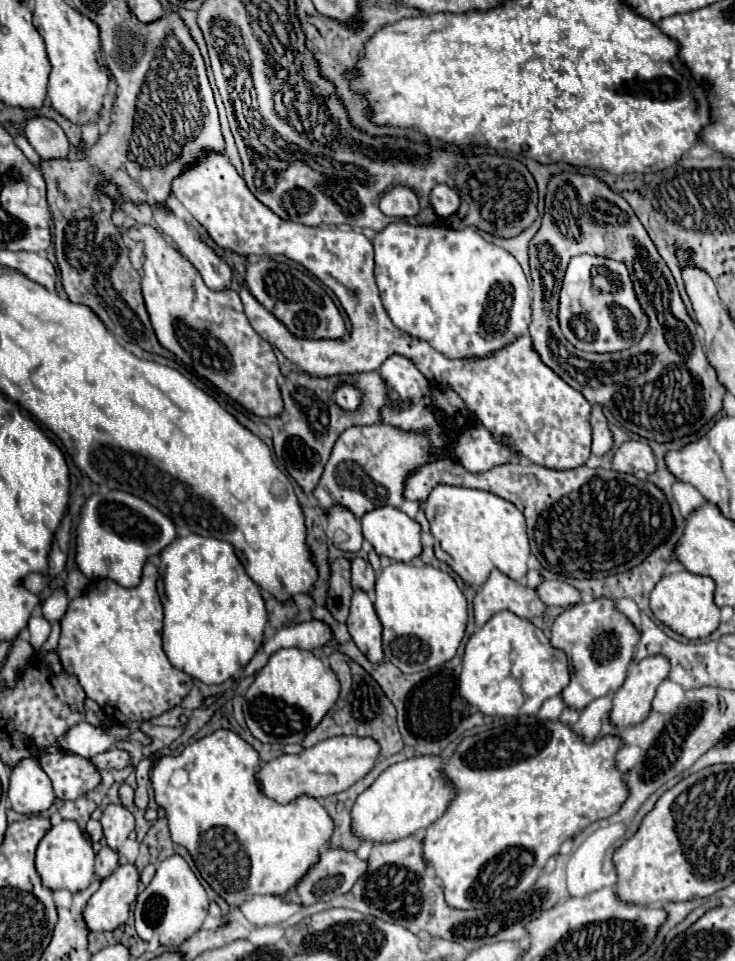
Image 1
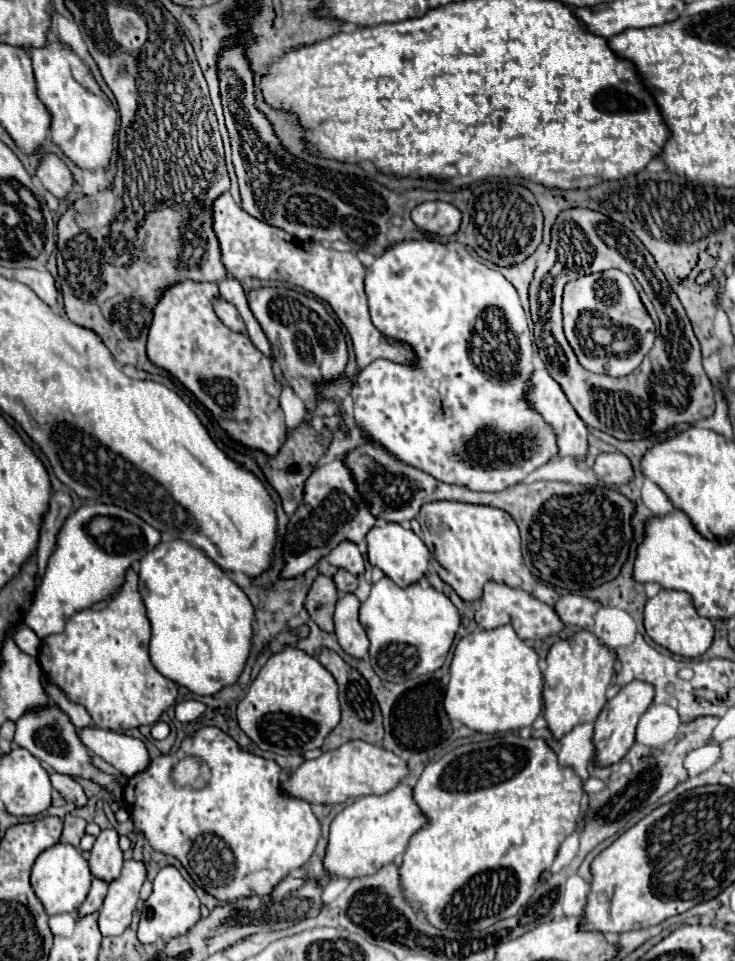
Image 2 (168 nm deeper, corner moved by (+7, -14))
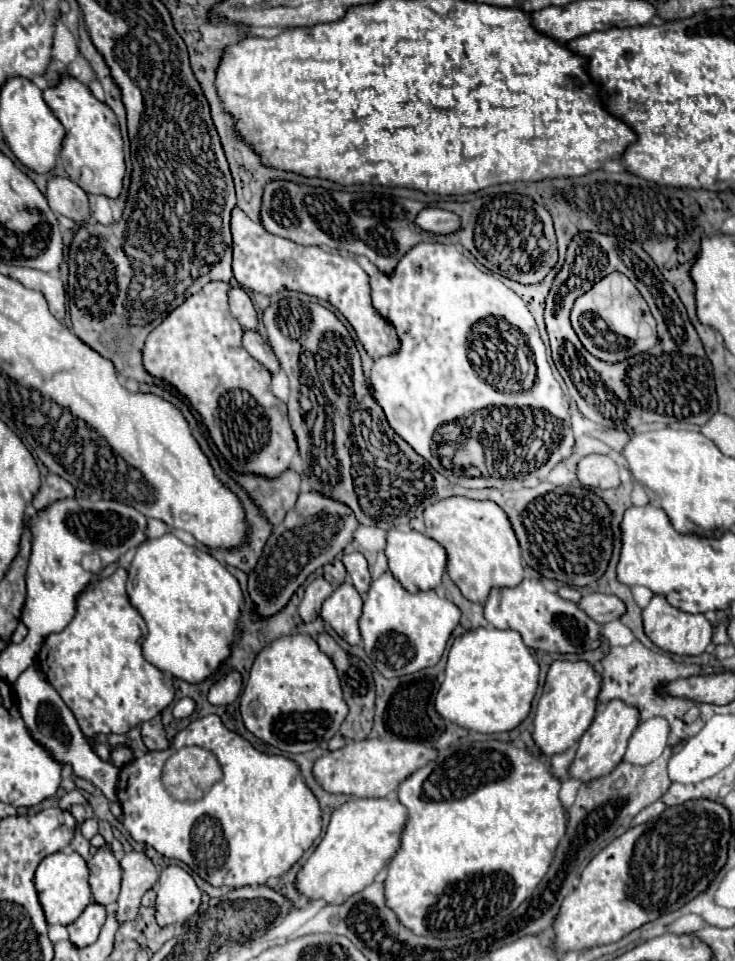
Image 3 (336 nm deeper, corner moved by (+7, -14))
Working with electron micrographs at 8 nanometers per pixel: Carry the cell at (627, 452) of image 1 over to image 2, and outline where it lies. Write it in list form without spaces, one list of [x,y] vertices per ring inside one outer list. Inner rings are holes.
[[[599,454],[593,466],[597,478],[607,484],[607,486],[619,486],[619,484],[627,484],[629,480],[633,480],[633,466],[631,460],[621,454]]]

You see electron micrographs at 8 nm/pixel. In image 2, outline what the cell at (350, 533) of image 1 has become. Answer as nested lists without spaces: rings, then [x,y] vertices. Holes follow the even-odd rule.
[[[343,540],[337,548],[333,548],[333,552],[329,552],[327,560],[335,568],[349,570],[351,574],[357,574],[357,576],[361,576],[363,570],[365,570],[363,568],[363,556],[361,556],[359,548],[349,540]]]

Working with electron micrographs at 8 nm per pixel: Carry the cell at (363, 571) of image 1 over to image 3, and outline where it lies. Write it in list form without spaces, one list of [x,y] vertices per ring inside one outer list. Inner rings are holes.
[[[335,558],[333,562],[325,564],[323,566],[323,576],[325,576],[325,580],[329,580],[329,584],[333,584],[333,588],[337,588],[339,584],[343,584],[345,578],[347,578],[343,562],[339,558]]]

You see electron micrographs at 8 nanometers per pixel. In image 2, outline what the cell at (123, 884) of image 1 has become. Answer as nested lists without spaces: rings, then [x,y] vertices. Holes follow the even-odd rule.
[[[127,860],[121,876],[109,884],[109,894],[99,908],[99,932],[101,936],[119,936],[131,924],[135,904],[139,900],[141,884],[145,882],[145,864]]]

